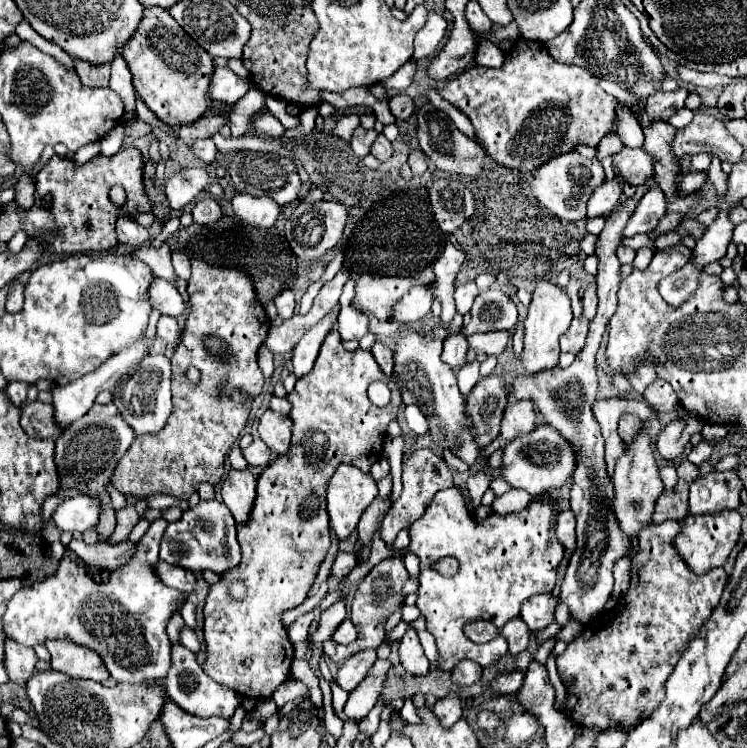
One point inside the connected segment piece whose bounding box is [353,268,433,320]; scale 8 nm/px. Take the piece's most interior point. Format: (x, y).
(376, 294)

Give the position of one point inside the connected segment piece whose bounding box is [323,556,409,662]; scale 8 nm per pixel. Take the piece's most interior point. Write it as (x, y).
(381, 592)

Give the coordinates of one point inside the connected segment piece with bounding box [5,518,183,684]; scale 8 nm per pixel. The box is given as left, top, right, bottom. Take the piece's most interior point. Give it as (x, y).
(124, 619)

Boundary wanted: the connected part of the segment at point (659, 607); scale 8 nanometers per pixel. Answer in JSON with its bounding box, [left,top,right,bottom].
[557,520,727,732]

